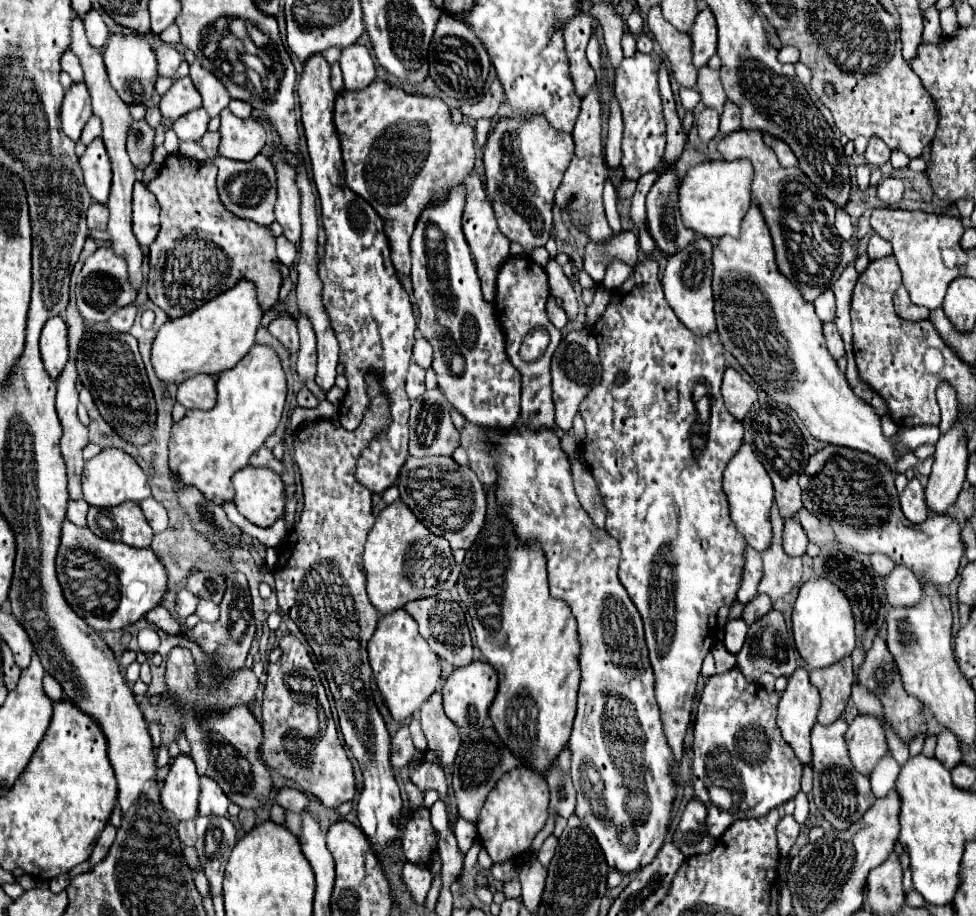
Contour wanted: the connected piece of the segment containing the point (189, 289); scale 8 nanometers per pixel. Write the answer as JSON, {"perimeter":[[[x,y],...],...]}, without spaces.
{"perimeter":[[[172,154],[162,164],[158,176],[146,184],[160,202],[160,232],[150,246],[148,296],[170,318],[180,318],[220,292],[232,288],[240,278],[248,278],[258,288],[262,310],[278,300],[280,272],[276,268],[274,236],[268,228],[232,216],[216,192],[216,168],[182,154]]]}

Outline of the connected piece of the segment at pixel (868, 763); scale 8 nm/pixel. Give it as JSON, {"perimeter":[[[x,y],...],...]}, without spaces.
{"perimeter":[[[856,716],[846,732],[848,754],[858,772],[870,776],[888,750],[880,720],[874,716]]]}

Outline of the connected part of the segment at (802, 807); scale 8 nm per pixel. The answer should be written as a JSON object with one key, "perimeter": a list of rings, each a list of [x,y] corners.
{"perimeter":[[[800,790],[796,796],[794,796],[794,802],[796,802],[796,810],[794,810],[794,818],[796,818],[796,822],[800,822],[800,824],[804,824],[804,820],[806,820],[806,816],[808,816],[808,798],[806,798],[806,794]]]}

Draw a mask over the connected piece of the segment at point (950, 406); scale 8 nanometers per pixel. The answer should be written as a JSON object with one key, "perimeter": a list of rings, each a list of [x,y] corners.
{"perimeter":[[[938,386],[936,390],[938,396],[938,406],[942,410],[942,422],[940,422],[940,432],[948,432],[948,426],[952,426],[956,422],[958,416],[958,402],[956,402],[956,394],[952,390],[952,386]]]}

